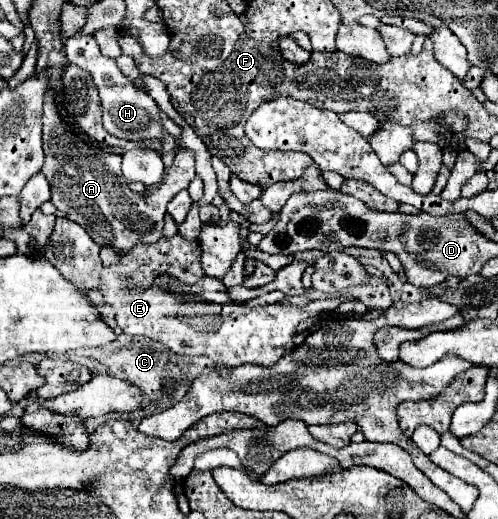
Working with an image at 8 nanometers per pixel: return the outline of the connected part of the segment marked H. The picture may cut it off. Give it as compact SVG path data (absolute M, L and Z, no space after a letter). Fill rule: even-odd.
M75 34L65 42L65 52L71 64L77 64L81 68L87 68L99 88L101 96L101 108L103 108L103 126L109 134L123 138L123 140L145 140L145 138L157 138L161 140L165 130L159 120L159 106L147 92L137 90L125 74L115 66L115 60L103 56L99 52L99 44L91 34Z

